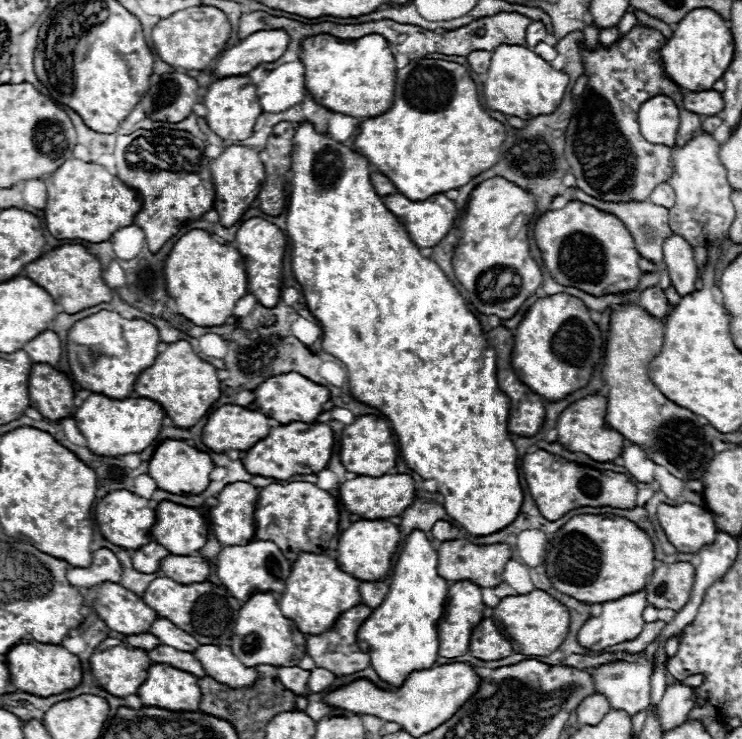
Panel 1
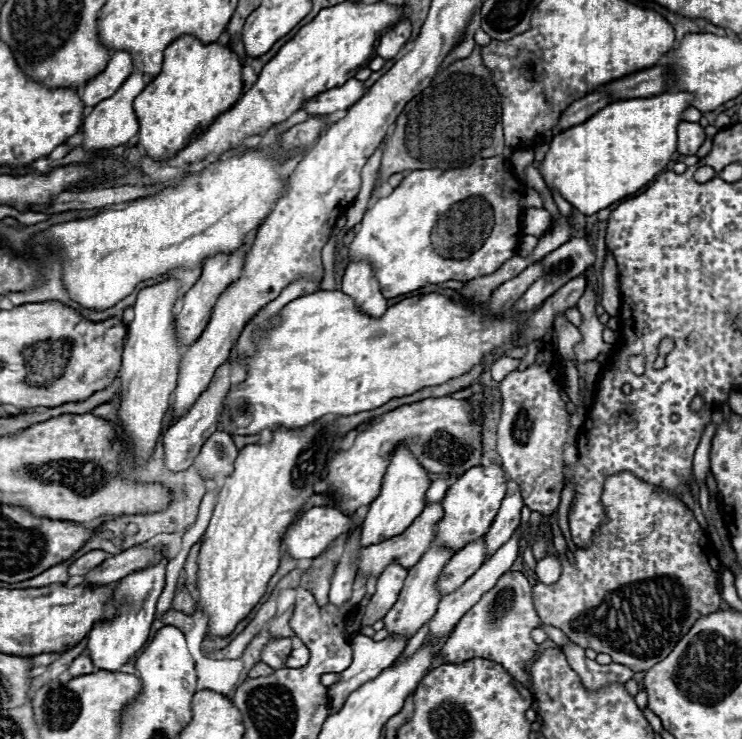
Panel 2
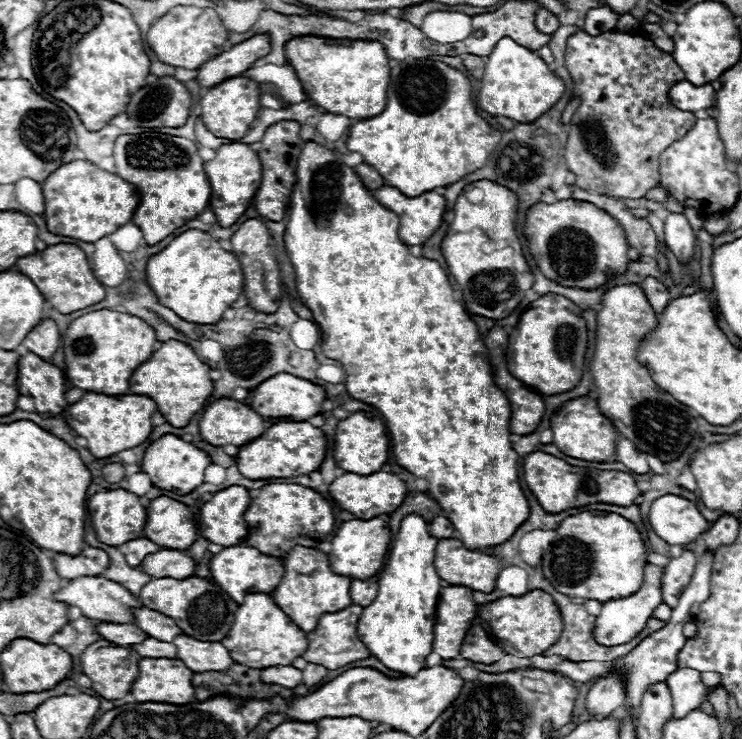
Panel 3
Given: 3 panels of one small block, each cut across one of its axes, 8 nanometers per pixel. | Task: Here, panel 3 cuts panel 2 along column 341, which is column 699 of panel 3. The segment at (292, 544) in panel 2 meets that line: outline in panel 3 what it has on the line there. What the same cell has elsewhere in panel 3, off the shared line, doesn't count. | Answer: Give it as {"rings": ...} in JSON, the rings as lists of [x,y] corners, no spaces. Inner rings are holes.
{"rings":[[[674,494],[660,496],[652,502],[650,524],[670,546],[686,546],[710,528],[710,522],[700,514],[696,504]]]}

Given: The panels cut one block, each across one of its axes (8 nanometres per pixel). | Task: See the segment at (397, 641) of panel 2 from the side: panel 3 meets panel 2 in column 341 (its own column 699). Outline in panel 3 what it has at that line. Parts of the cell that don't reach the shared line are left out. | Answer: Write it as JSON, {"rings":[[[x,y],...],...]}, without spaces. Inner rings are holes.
{"rings":[[[678,668],[666,680],[672,696],[672,718],[680,720],[688,712],[702,706],[706,696],[706,686],[700,680],[700,672],[690,668]]]}

